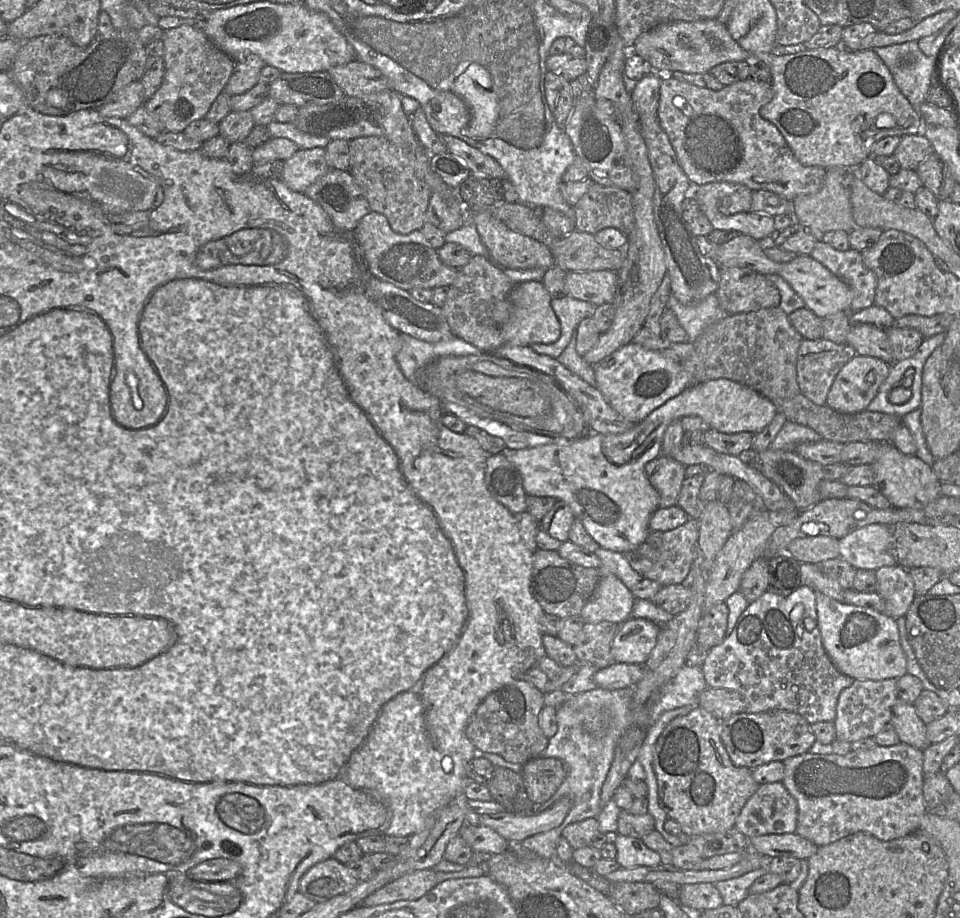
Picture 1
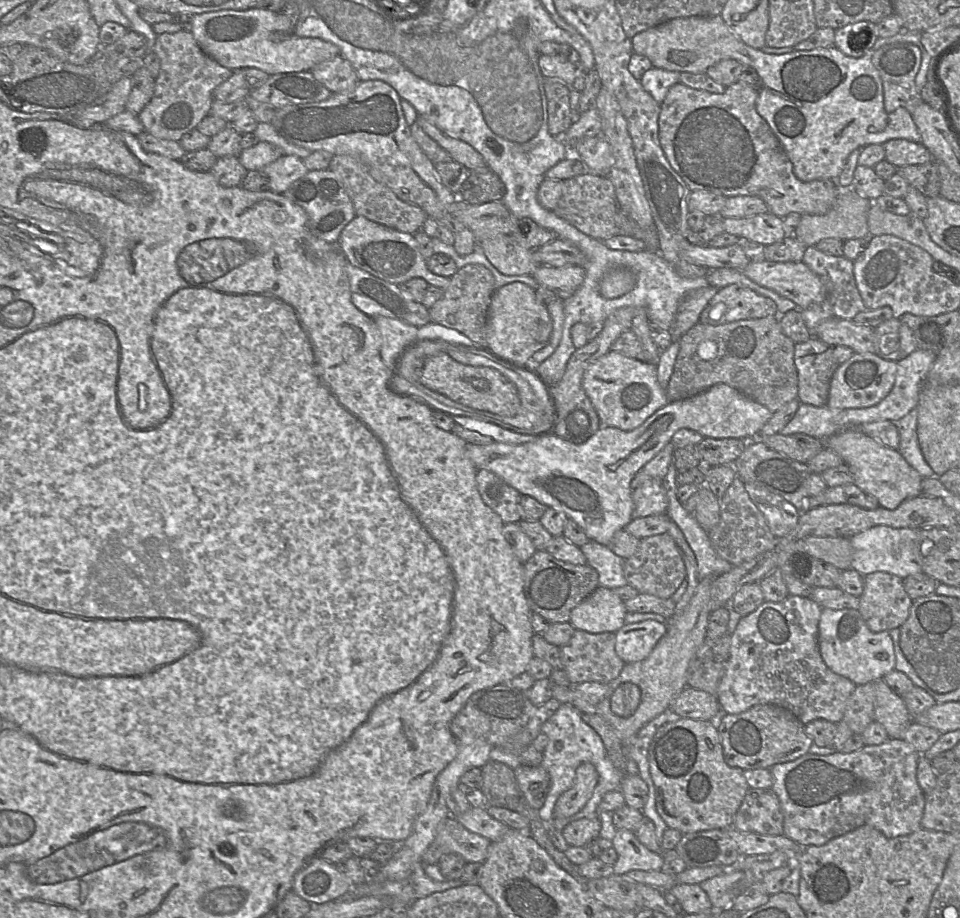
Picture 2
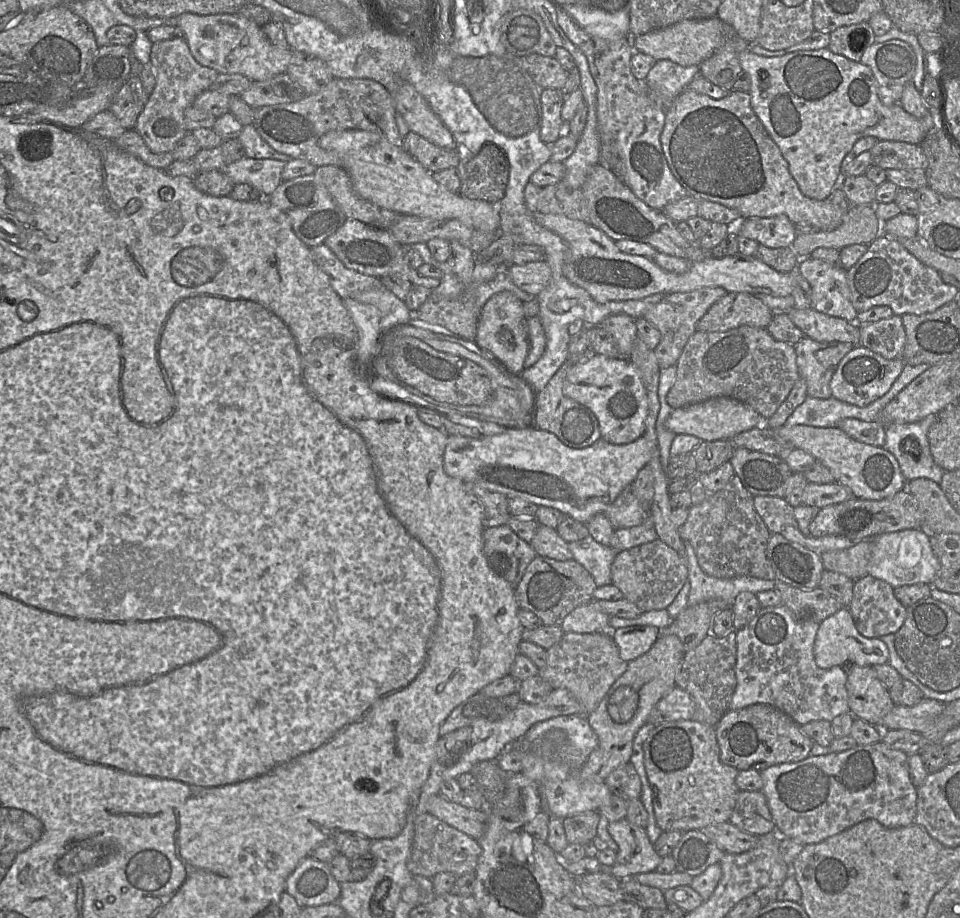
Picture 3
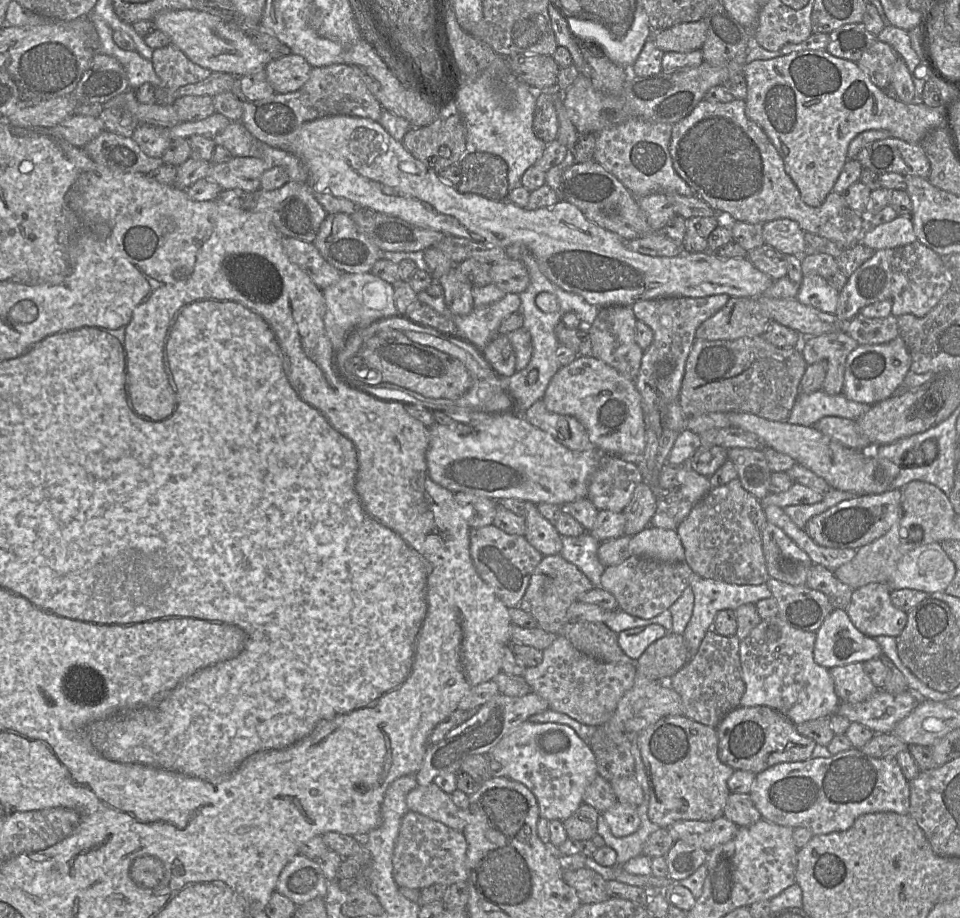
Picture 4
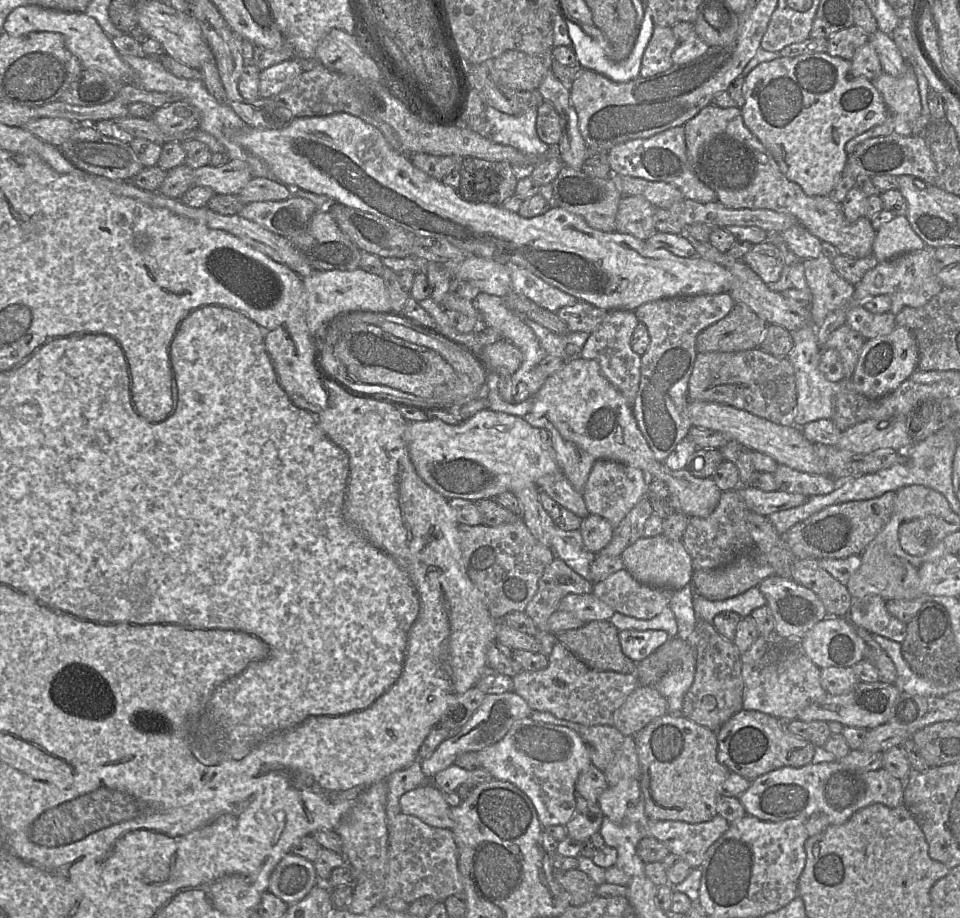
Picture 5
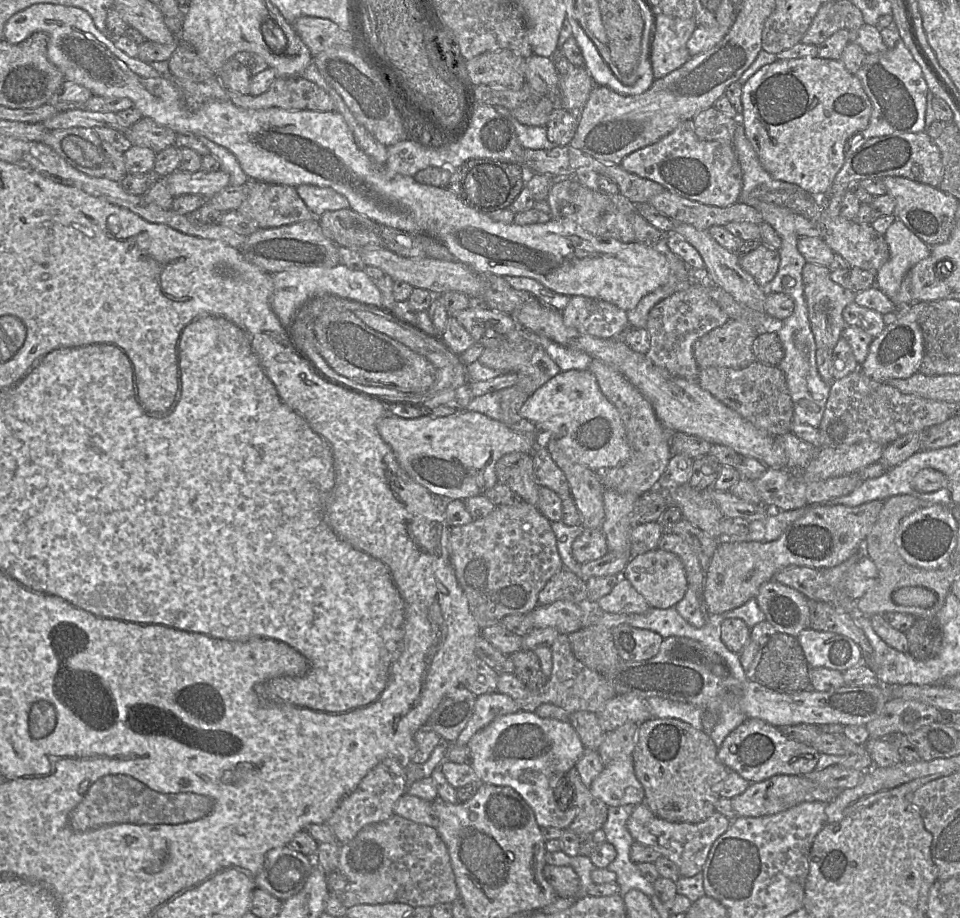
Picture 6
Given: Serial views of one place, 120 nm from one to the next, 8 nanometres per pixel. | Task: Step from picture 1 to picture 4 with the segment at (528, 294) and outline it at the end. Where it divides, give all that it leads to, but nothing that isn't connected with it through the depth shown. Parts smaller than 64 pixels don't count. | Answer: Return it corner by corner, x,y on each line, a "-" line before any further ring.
498,333
481,353
499,376
509,377
516,372
516,357
507,334

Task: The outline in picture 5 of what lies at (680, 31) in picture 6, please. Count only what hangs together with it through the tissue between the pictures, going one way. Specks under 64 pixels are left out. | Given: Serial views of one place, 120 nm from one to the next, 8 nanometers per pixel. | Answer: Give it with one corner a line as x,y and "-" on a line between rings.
654,26
642,57
640,77
653,76
670,69
674,64
671,55
678,45
671,27

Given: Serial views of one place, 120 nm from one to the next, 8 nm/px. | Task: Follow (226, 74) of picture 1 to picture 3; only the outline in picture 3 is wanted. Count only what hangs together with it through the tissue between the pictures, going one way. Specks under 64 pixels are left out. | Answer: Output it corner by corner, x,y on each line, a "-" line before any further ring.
183,36
153,43
150,63
156,85
138,116
134,129
153,153
160,154
171,152
176,143
188,133
184,122
185,109
193,104
198,95
208,90
219,73
194,59

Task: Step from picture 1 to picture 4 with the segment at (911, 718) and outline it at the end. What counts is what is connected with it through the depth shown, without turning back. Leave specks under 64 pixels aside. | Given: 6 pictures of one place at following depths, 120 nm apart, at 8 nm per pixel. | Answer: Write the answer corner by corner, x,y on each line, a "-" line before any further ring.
855,662
837,666
831,668
829,672
841,702
862,702
878,690
866,673
863,663

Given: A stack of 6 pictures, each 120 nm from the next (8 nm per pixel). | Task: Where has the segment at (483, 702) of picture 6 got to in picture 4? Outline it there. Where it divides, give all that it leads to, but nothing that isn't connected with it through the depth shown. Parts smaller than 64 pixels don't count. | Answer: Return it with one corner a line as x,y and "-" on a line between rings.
533,692
521,697
497,694
475,710
468,720
450,731
443,740
428,746
423,764
416,773
418,785
429,785
441,774
462,772
462,763
468,756
489,754
508,733
527,721
531,716
548,709
548,702

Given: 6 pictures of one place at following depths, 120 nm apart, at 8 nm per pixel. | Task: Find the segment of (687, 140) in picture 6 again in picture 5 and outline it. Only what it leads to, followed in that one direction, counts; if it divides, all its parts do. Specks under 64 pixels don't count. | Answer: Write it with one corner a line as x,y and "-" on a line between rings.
684,126
670,128
649,138
618,144
607,152
607,157
612,174
666,182
679,189
686,199
700,203
716,201
715,192
699,180
688,162

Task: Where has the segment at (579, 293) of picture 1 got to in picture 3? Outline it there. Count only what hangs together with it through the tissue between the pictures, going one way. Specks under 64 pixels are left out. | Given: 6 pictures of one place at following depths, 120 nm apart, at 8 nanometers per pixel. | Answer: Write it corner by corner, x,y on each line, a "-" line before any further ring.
545,260
523,265
512,264
505,271
519,289
533,296
548,285
552,276
551,268

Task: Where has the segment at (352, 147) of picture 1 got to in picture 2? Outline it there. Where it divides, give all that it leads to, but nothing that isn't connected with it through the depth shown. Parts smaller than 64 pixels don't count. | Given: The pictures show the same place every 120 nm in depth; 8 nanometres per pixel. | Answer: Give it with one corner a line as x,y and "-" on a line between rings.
337,155
330,161
328,169
341,180
356,216
363,216
377,224
412,235
422,229
428,217
426,213
421,208
402,201
390,188
373,179
367,166
359,159
349,155

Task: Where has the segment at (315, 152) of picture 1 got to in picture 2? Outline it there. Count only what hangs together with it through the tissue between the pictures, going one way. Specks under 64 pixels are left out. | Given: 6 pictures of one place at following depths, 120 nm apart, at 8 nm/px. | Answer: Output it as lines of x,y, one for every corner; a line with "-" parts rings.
284,155
260,170
269,179
269,190
276,194
284,193
309,172
302,159
294,155

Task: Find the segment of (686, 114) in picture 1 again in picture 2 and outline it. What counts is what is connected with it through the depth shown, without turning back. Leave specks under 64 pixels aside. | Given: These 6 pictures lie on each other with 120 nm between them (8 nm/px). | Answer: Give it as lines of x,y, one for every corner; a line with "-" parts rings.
739,81
728,86
722,94
693,89
681,82
671,86
660,104
658,120
659,142
670,165
692,192
707,191
727,198
756,196
766,203
769,213
782,219
791,213
827,213
838,197
838,186
828,179
803,182
795,176
793,164
781,142
756,110
758,93
757,88

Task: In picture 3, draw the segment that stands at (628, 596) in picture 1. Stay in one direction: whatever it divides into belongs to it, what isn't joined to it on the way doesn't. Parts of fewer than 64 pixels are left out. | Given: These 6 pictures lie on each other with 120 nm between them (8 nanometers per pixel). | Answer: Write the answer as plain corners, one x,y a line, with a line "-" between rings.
590,601
574,609
563,621
564,633
611,633
610,616

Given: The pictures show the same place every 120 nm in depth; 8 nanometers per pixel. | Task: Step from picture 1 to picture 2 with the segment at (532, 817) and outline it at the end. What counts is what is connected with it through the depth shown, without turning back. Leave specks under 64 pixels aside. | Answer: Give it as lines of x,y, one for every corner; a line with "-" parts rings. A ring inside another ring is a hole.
589,762
576,770
576,780
572,788
564,792
554,806
554,818
567,818
580,811
591,798
598,783
598,772
-
472,807
455,818
466,829
489,839
491,842
499,840
510,828
492,817
486,808
482,807

